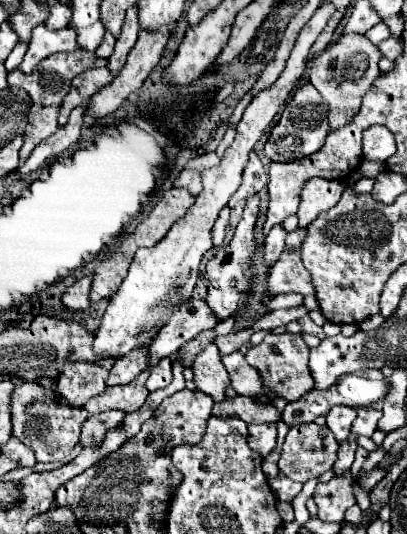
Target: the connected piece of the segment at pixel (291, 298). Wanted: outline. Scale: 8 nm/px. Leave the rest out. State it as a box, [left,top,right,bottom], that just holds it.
[267,294,303,310]

